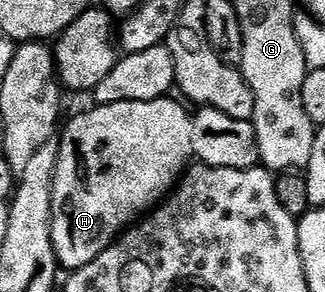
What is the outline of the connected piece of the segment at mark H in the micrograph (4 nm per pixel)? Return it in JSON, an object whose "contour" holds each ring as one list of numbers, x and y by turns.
{"contour":[[172,97,106,103,93,106,93,111,69,121,64,136,58,139,60,152,52,194,52,244,56,250,56,262,61,268,68,267,69,272,74,272,90,265,94,257,116,242,125,228,135,224,175,188,193,158,192,120,190,111,187,111,189,108,184,107,179,107]]}

